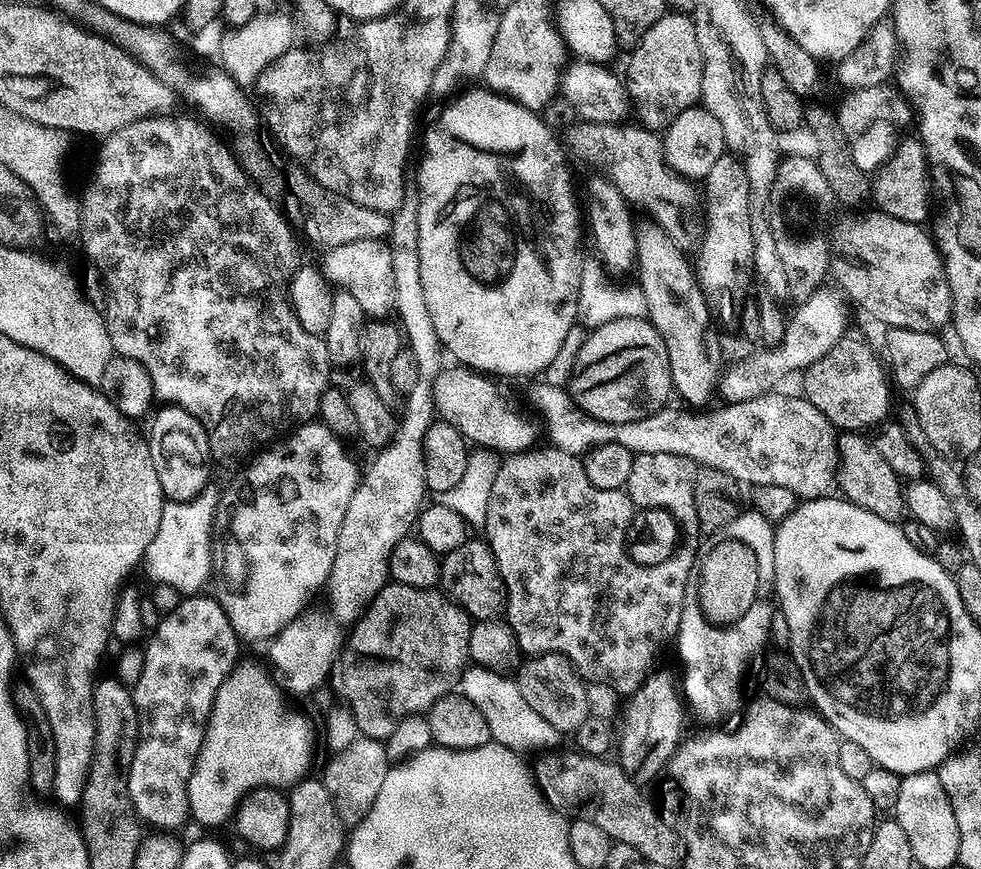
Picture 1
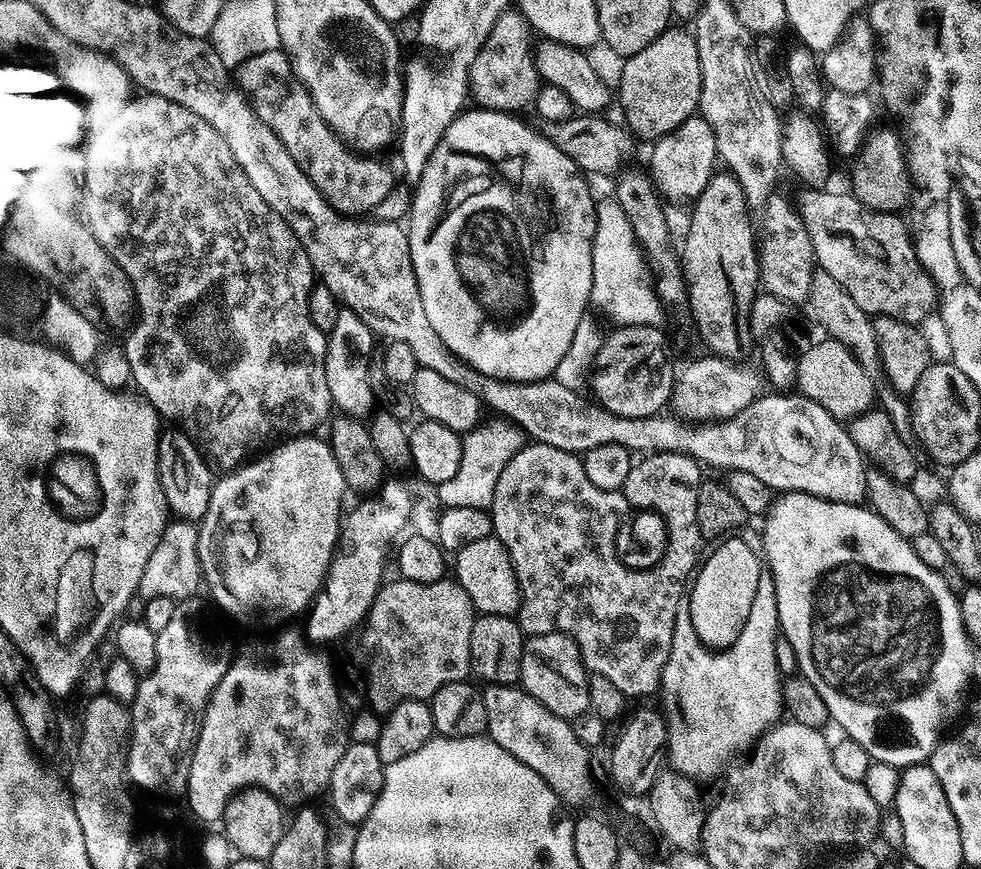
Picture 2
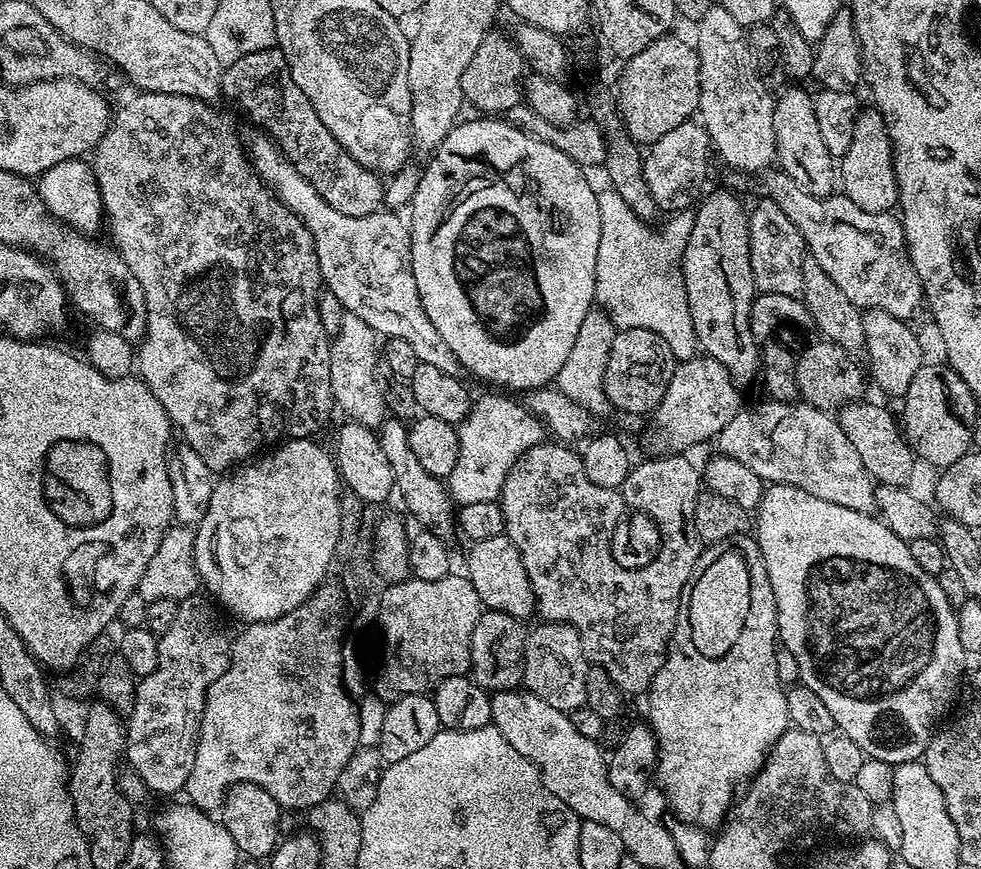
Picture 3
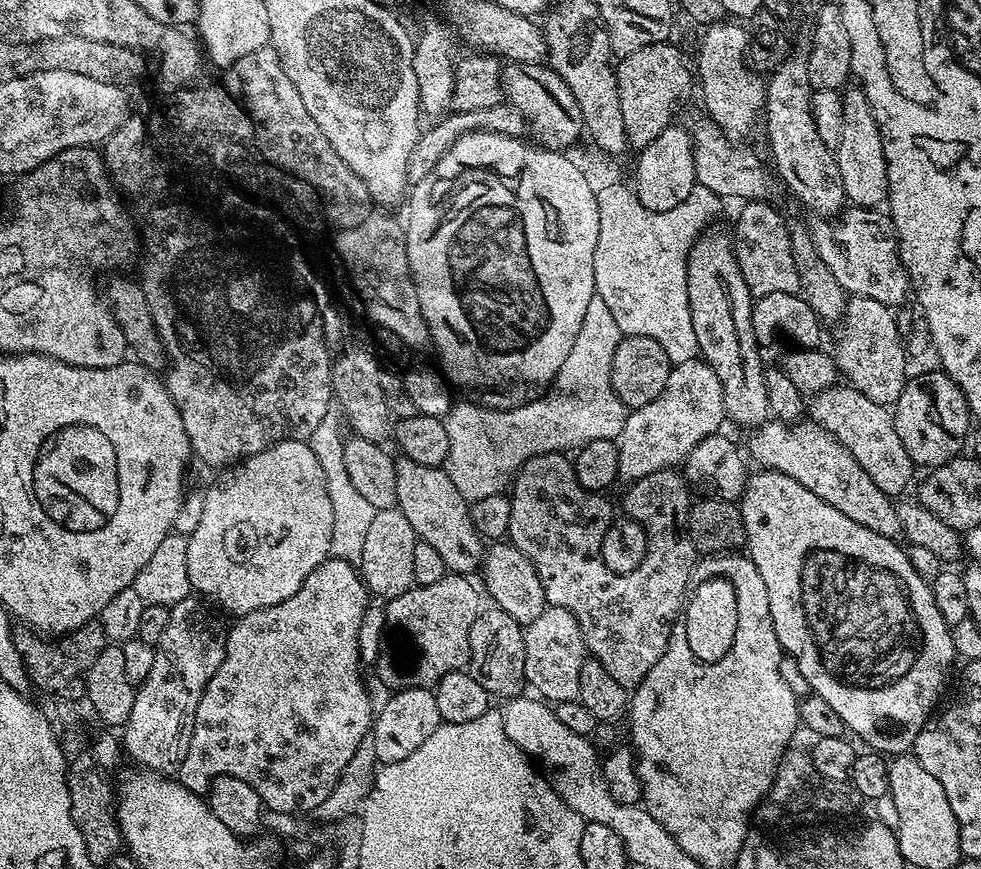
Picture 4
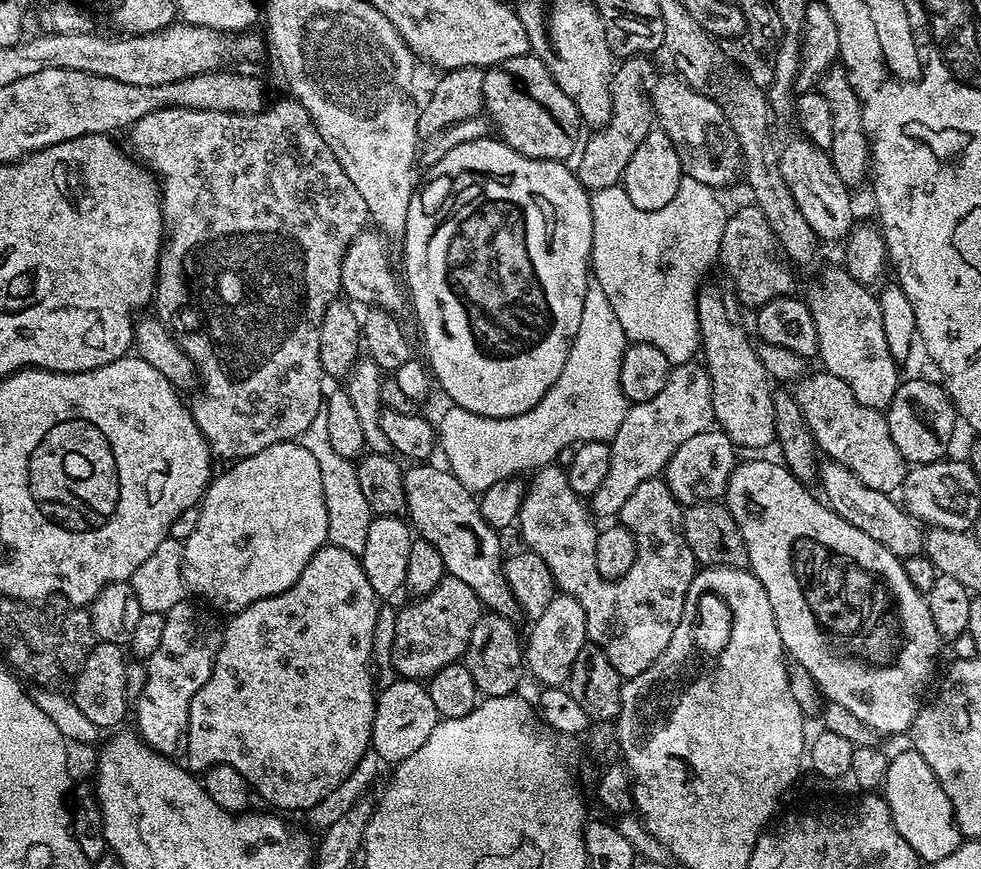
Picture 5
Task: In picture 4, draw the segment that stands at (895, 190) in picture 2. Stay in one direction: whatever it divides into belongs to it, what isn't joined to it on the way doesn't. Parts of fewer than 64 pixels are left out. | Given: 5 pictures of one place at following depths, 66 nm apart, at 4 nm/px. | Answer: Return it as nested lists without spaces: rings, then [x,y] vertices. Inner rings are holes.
[[[848,86],[843,89],[844,117],[842,134],[835,148],[838,174],[842,174],[844,195],[853,205],[861,208],[876,208],[883,205],[888,198],[888,171],[884,158],[884,143],[880,131],[874,122],[870,102],[859,86]]]

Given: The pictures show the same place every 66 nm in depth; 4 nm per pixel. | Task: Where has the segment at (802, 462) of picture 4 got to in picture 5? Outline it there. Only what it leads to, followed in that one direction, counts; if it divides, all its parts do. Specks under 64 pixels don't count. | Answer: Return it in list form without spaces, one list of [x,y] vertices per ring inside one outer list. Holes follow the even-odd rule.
[[[824,462],[818,468],[818,485],[824,493],[823,499],[829,508],[836,512],[850,526],[858,526],[862,534],[870,534],[874,542],[882,542],[890,554],[901,558],[909,556],[918,556],[924,550],[924,533],[921,525],[913,517],[909,516],[907,511],[895,500],[889,493],[873,490],[858,478],[846,466],[833,462]]]

